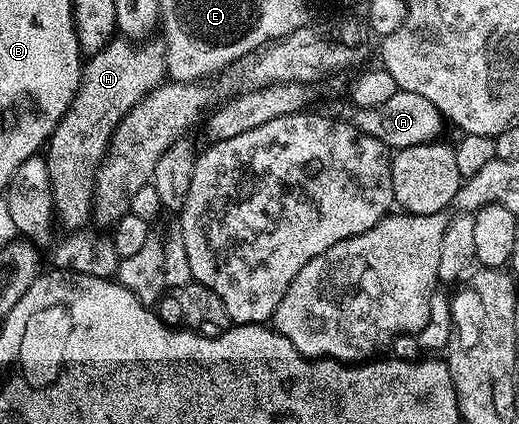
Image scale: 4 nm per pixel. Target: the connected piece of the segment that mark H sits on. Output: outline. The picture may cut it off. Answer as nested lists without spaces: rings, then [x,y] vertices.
[[[113,37],[84,62],[83,80],[79,83],[71,107],[65,117],[61,117],[45,148],[55,218],[67,226],[68,232],[86,228],[92,222],[95,182],[117,125],[121,125],[125,113],[129,113],[133,105],[141,102],[156,87],[162,86],[167,78],[167,44],[159,37],[146,41]]]

